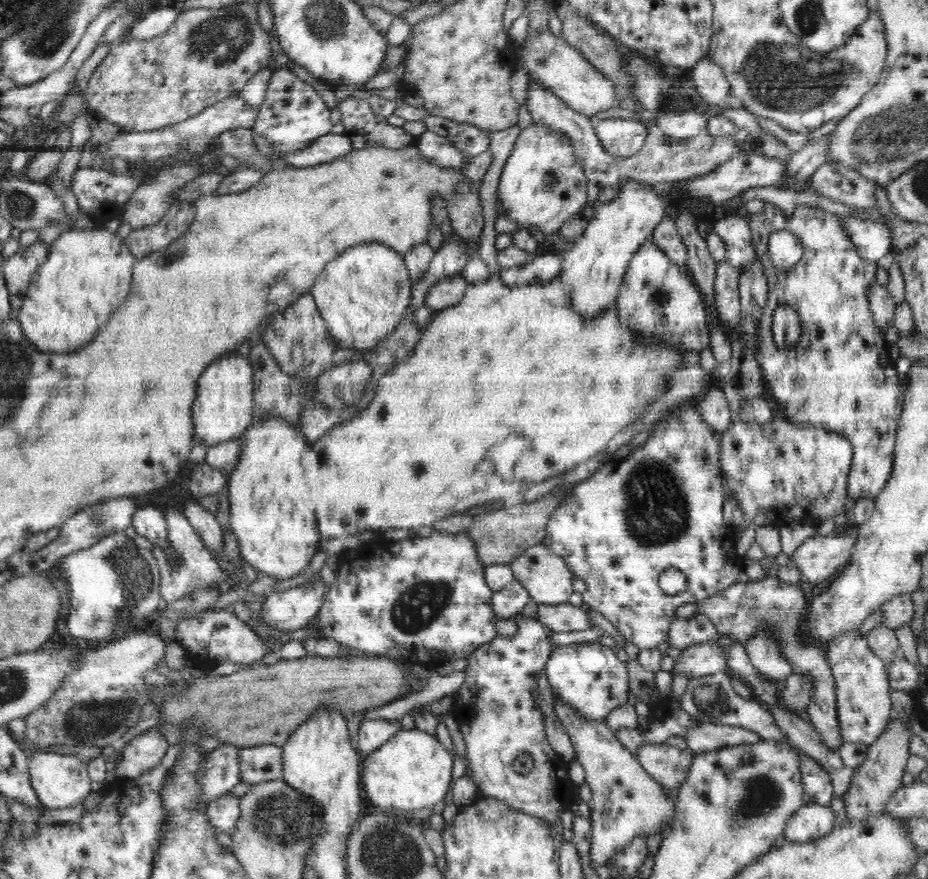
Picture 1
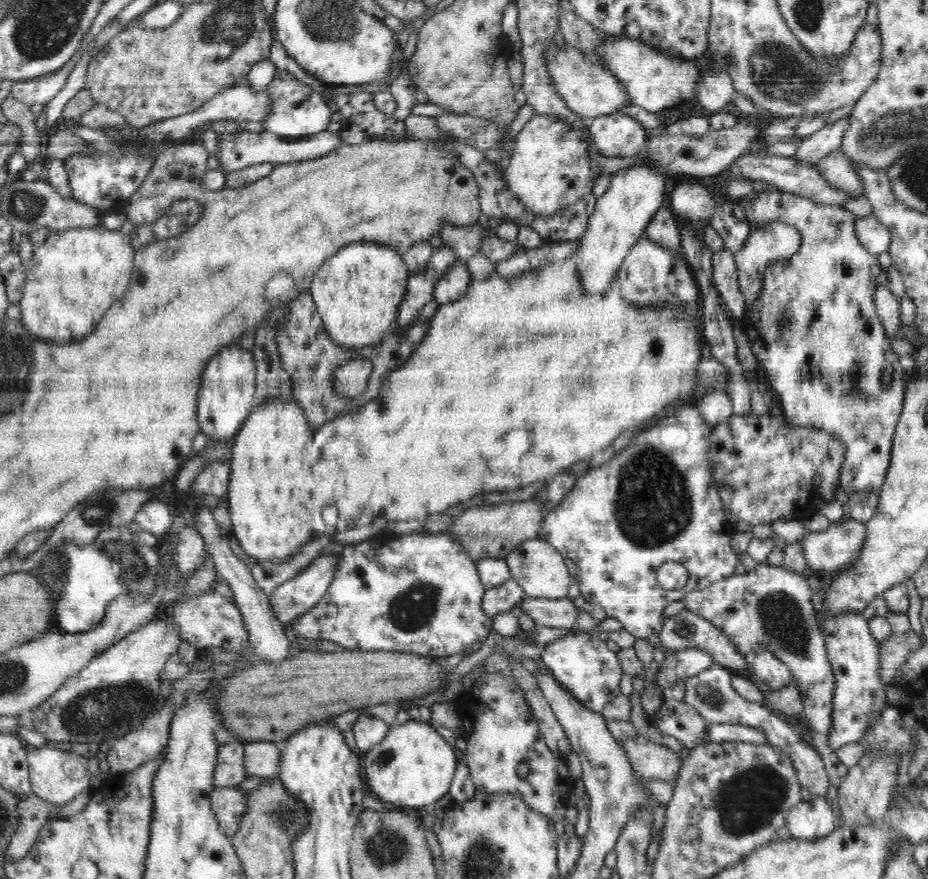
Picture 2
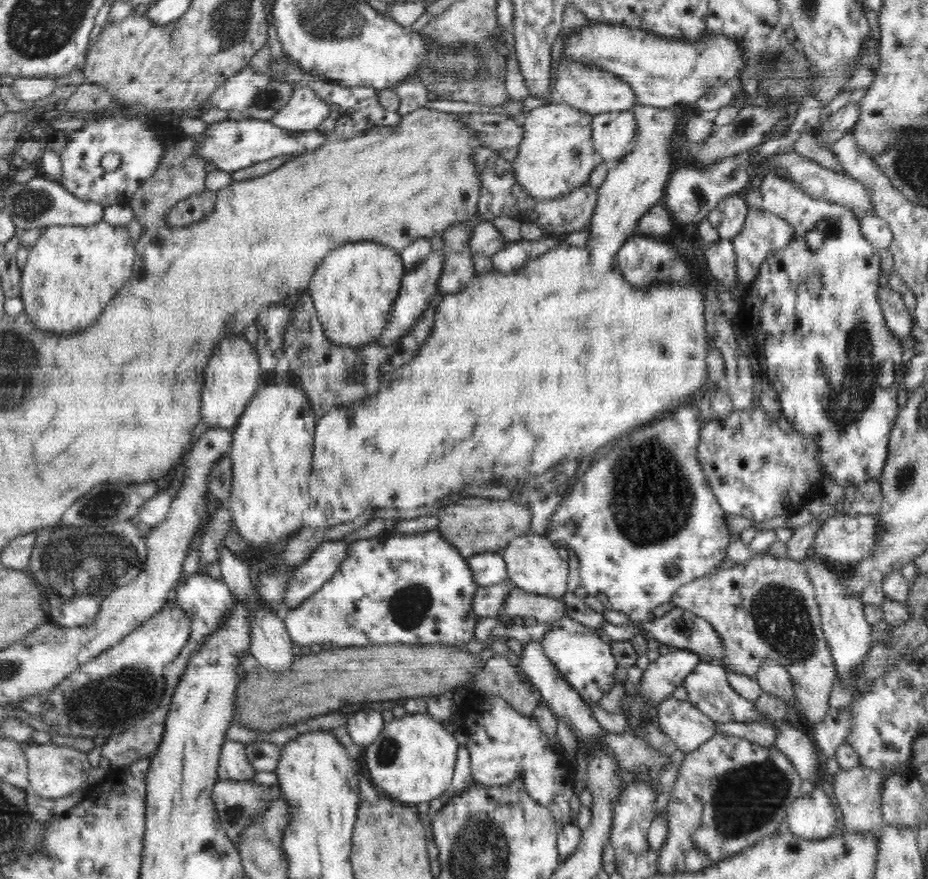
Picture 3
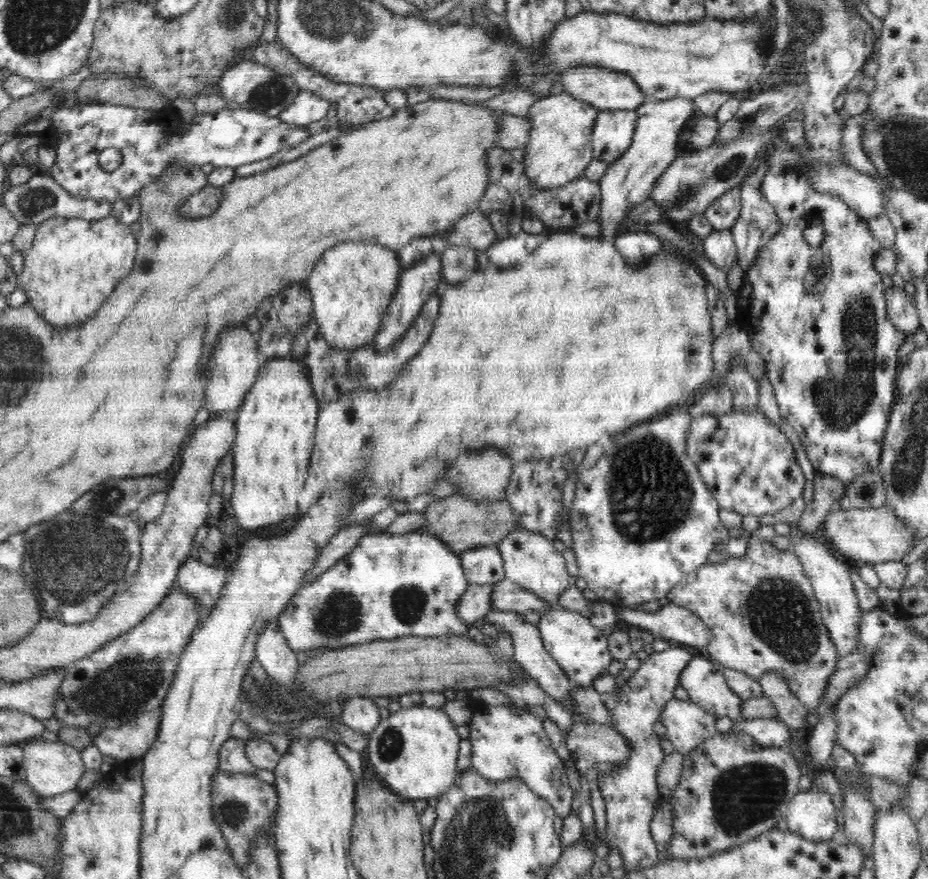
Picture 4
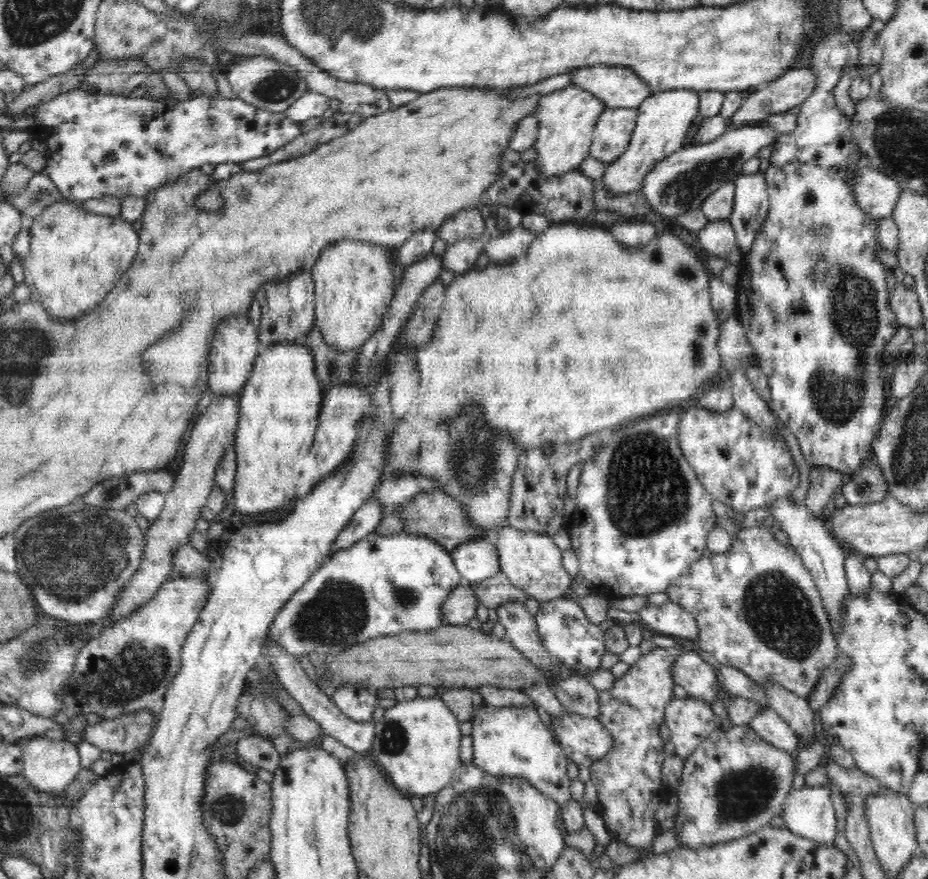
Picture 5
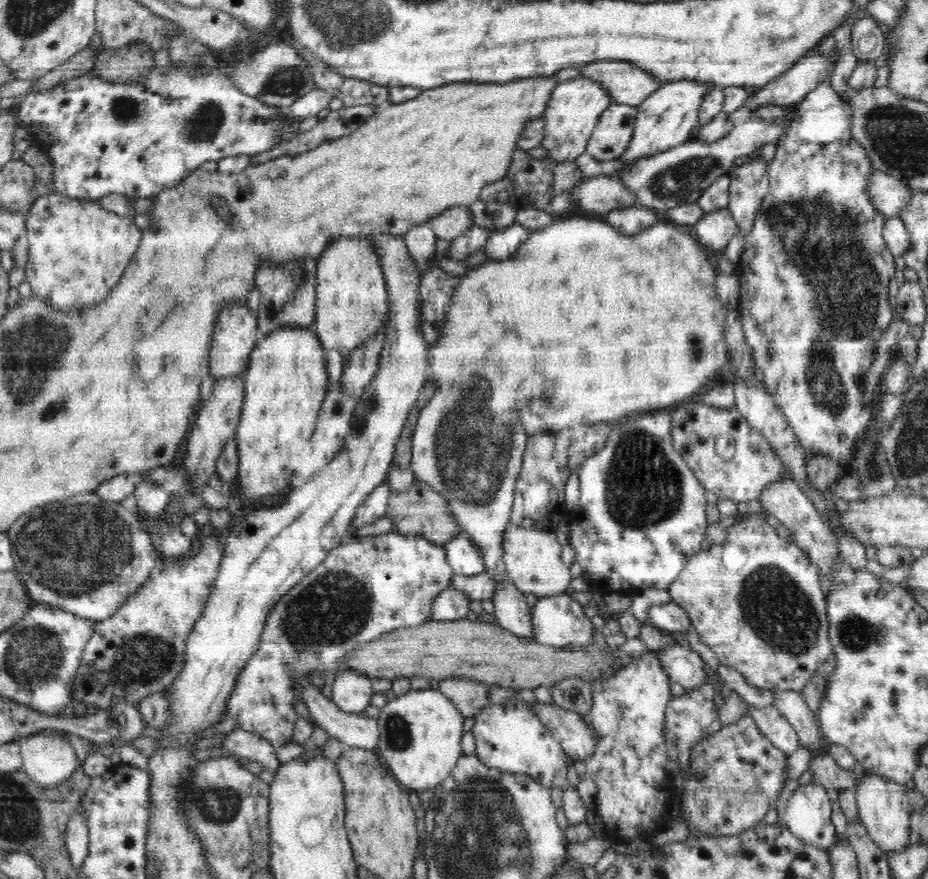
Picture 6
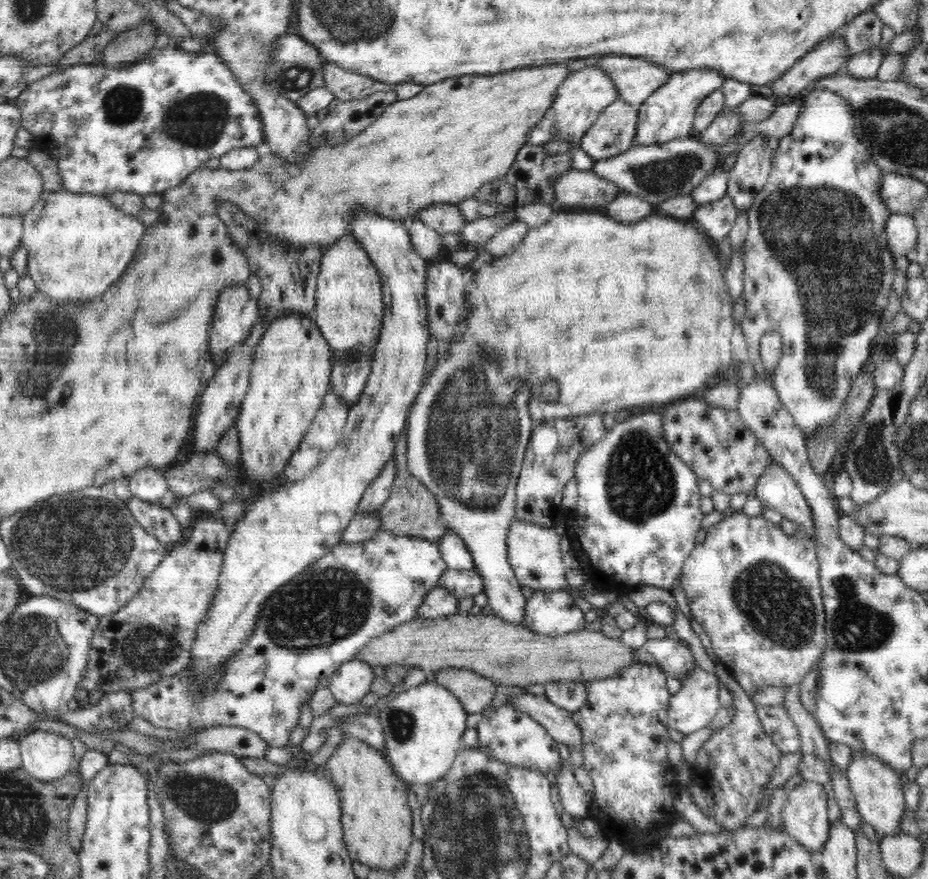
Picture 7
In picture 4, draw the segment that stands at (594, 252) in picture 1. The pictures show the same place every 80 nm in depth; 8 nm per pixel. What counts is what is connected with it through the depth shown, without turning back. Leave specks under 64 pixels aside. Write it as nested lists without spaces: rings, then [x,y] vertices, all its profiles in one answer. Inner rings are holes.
[[[684,97],[667,98],[666,100],[652,101],[645,100],[637,109],[638,118],[636,122],[635,133],[633,134],[632,144],[628,150],[609,165],[606,173],[600,178],[599,186],[601,189],[601,210],[598,216],[599,222],[603,225],[600,227],[600,237],[606,241],[612,241],[618,233],[623,233],[625,229],[630,228],[626,224],[628,212],[642,202],[649,199],[652,190],[656,186],[656,182],[660,180],[660,176],[664,174],[664,170],[668,170],[668,165],[674,162],[674,158],[679,154],[677,150],[678,140],[682,134],[682,126],[688,122],[688,118],[694,114],[696,110],[695,102],[692,99]]]

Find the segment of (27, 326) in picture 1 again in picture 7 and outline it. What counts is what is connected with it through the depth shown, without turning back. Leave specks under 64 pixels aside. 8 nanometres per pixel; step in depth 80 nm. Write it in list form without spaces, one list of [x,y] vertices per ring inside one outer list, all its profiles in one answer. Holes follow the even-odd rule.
[[[41,191],[32,209],[21,218],[21,244],[28,253],[26,275],[37,285],[38,293],[61,303],[82,304],[98,298],[112,287],[135,257],[147,228],[137,217],[120,213],[107,196],[68,191]]]

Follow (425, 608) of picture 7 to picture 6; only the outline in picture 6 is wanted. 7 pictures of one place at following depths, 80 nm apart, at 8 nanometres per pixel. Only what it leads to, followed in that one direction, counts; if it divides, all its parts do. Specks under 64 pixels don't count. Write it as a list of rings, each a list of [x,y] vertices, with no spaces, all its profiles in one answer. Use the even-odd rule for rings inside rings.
[[[451,586],[442,590],[432,601],[430,618],[432,621],[454,622],[463,619],[469,614],[468,608],[470,598],[462,592],[458,592]]]

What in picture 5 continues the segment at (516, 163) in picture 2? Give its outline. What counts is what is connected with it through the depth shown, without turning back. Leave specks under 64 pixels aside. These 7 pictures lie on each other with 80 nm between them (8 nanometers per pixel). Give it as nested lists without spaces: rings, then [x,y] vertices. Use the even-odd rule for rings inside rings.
[[[574,83],[540,98],[538,110],[534,114],[534,117],[538,119],[538,138],[536,138],[537,142],[534,146],[538,155],[534,162],[545,178],[560,178],[566,172],[580,169],[582,162],[590,156],[594,128],[605,107],[604,102],[600,101],[596,95],[588,93],[588,90],[584,90]]]

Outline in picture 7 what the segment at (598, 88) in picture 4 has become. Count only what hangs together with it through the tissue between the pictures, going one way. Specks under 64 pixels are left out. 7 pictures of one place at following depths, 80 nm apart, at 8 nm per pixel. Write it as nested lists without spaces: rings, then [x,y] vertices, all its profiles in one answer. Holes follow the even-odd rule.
[[[606,55],[594,60],[594,65],[612,77],[620,99],[633,105],[646,101],[671,75],[666,67],[636,56]]]

